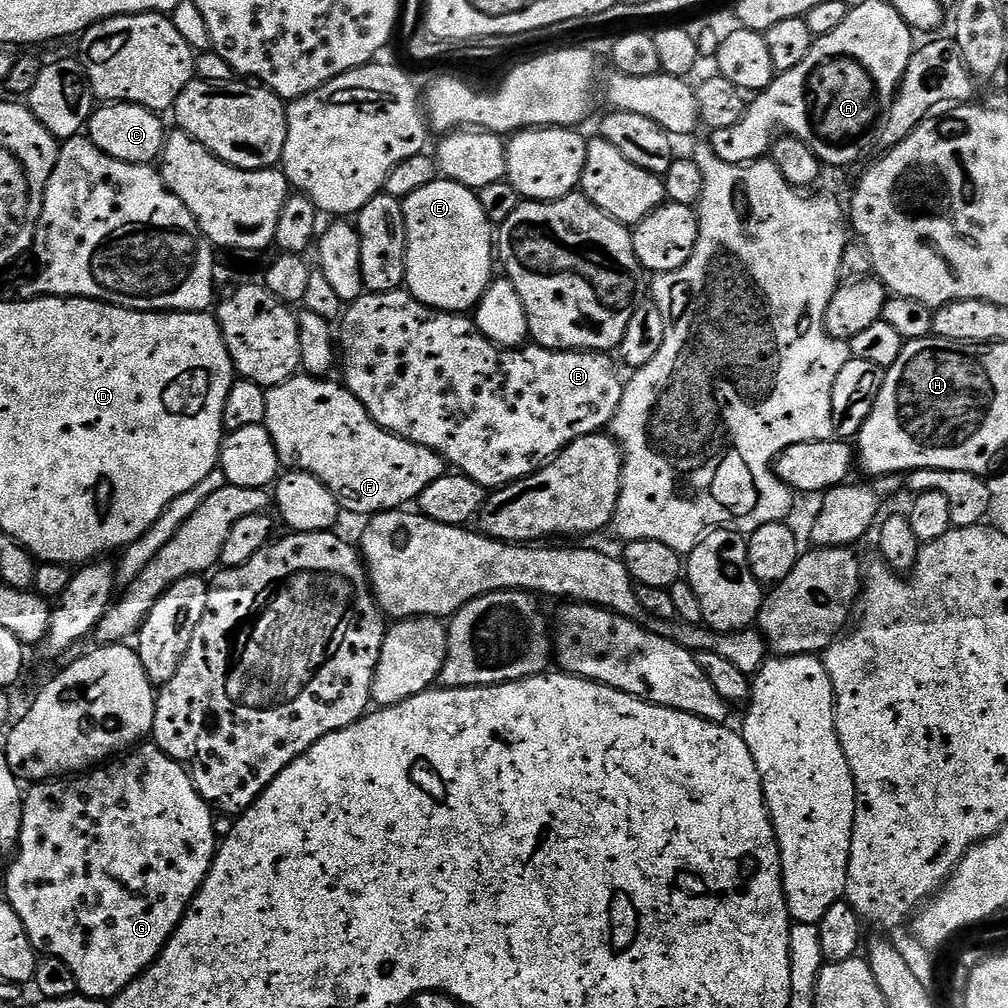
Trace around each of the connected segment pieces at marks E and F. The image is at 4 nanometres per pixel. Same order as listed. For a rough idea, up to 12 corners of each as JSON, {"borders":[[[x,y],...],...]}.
{"borders":[[[437,178],[402,203],[407,291],[471,313],[494,279],[479,195]],[[347,386],[267,389],[285,469],[345,513],[403,509],[443,456],[380,428]]]}

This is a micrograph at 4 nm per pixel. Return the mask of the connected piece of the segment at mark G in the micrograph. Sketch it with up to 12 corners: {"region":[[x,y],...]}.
{"region":[[152,742],[33,783],[6,899],[105,1002],[216,859]]}

